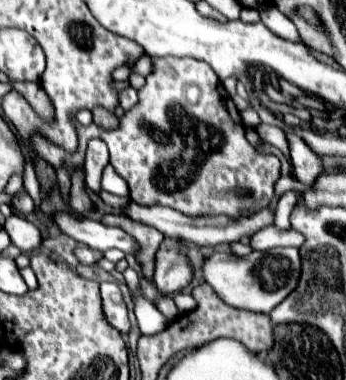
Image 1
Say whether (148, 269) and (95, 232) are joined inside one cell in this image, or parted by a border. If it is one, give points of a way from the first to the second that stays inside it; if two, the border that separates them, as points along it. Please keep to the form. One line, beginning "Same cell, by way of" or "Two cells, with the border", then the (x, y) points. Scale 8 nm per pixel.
Two cells, with the border (100, 221), (106, 226), (121, 228), (126, 234), (129, 234), (138, 245), (138, 253), (135, 256)

